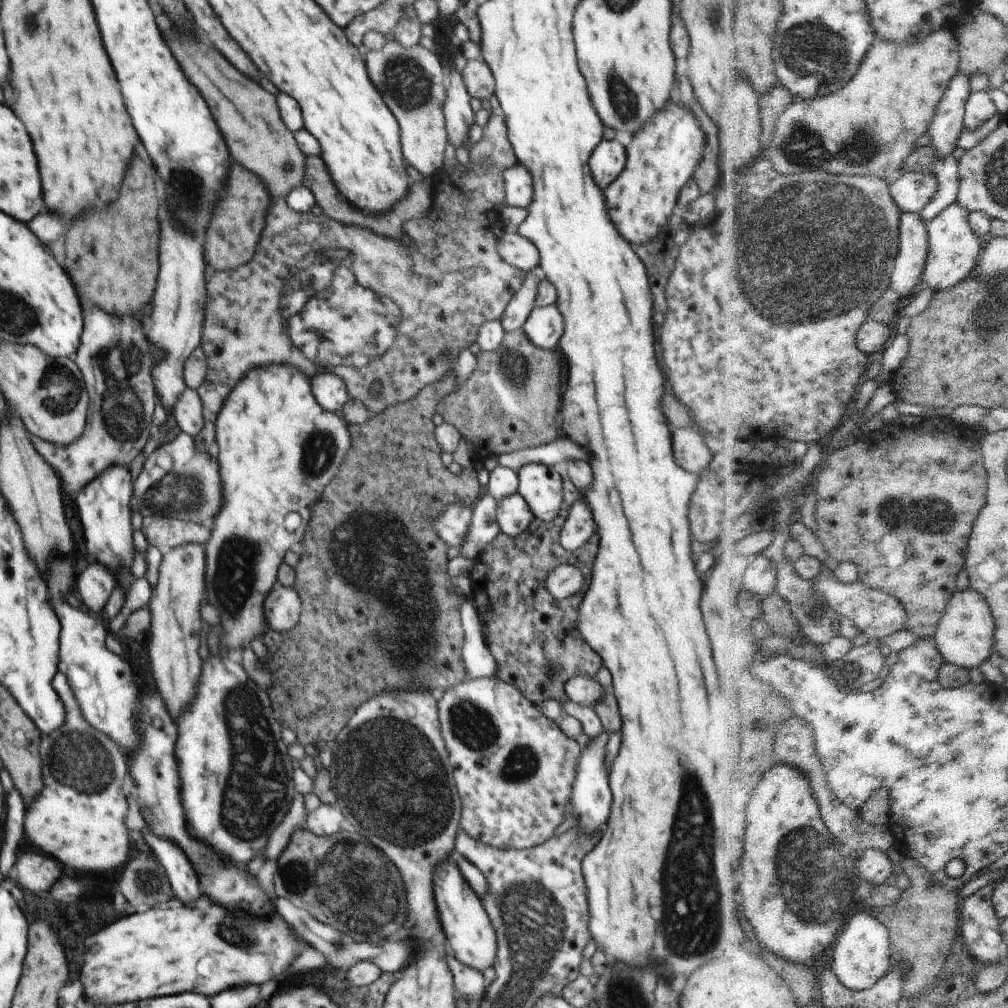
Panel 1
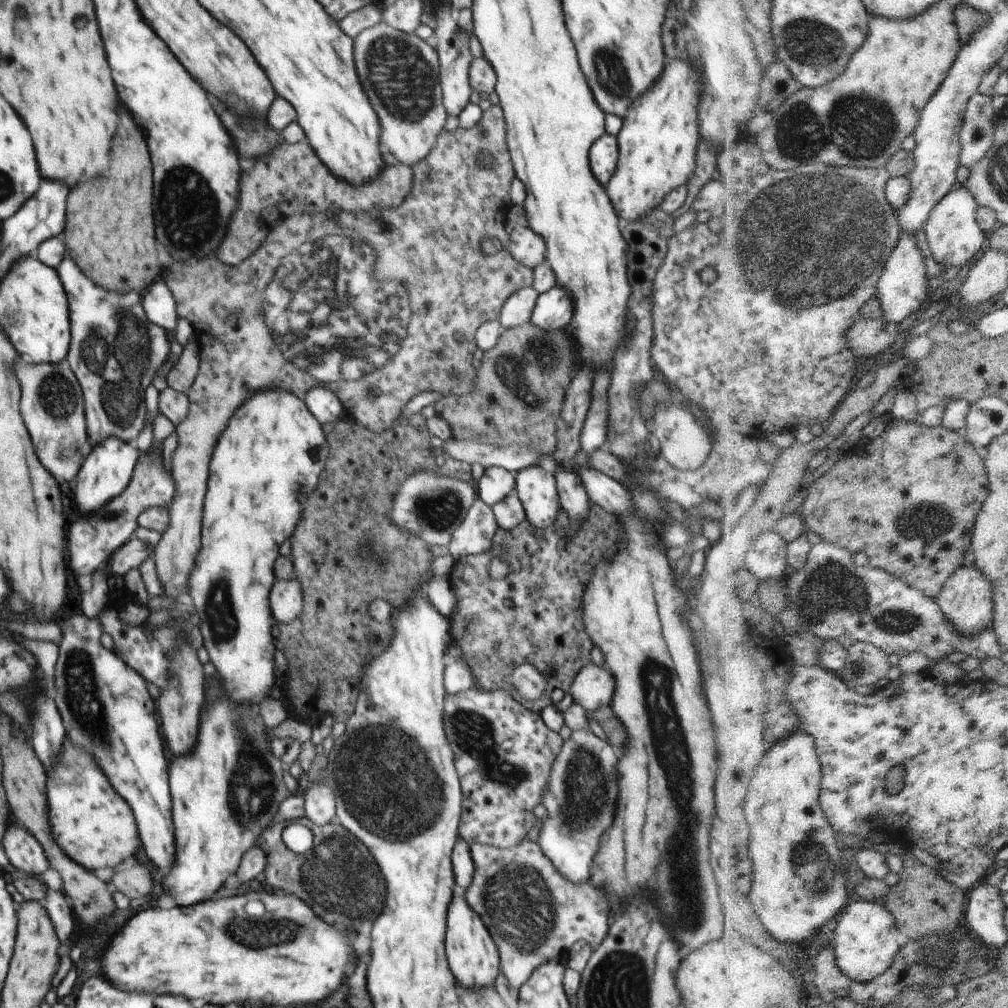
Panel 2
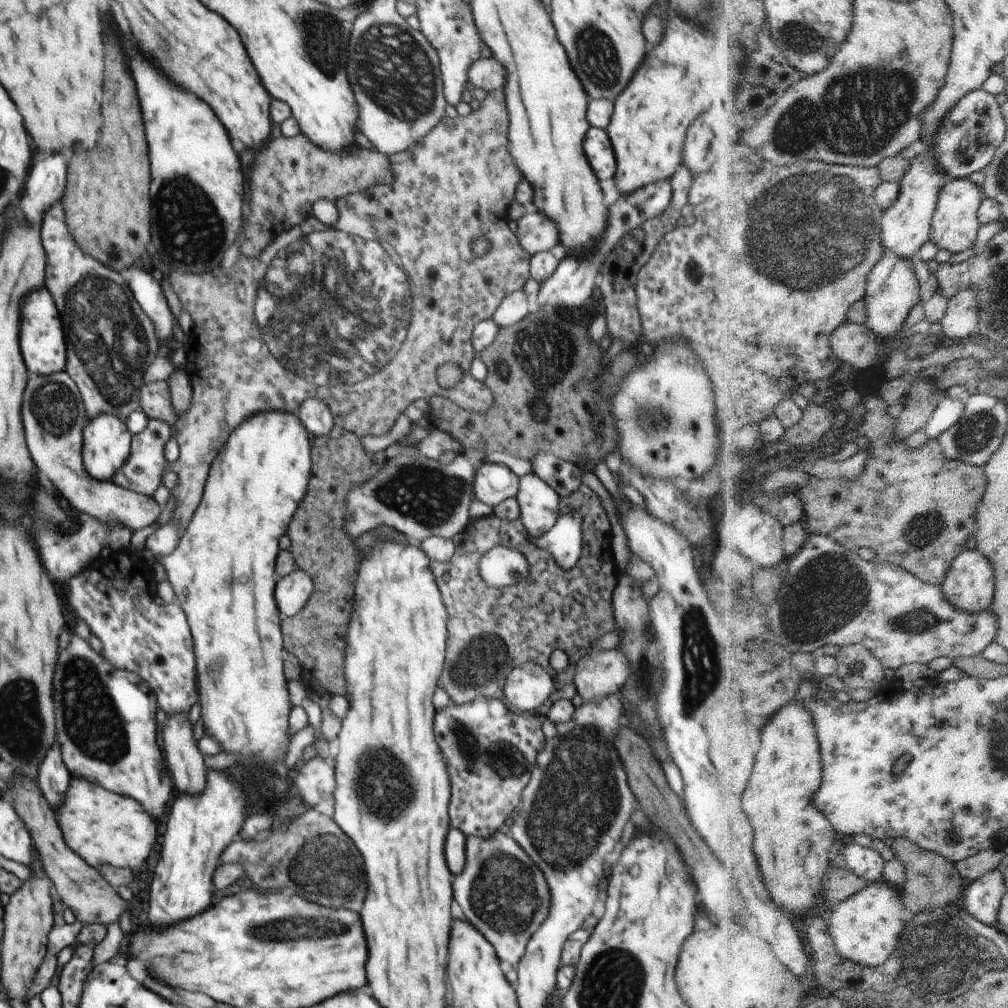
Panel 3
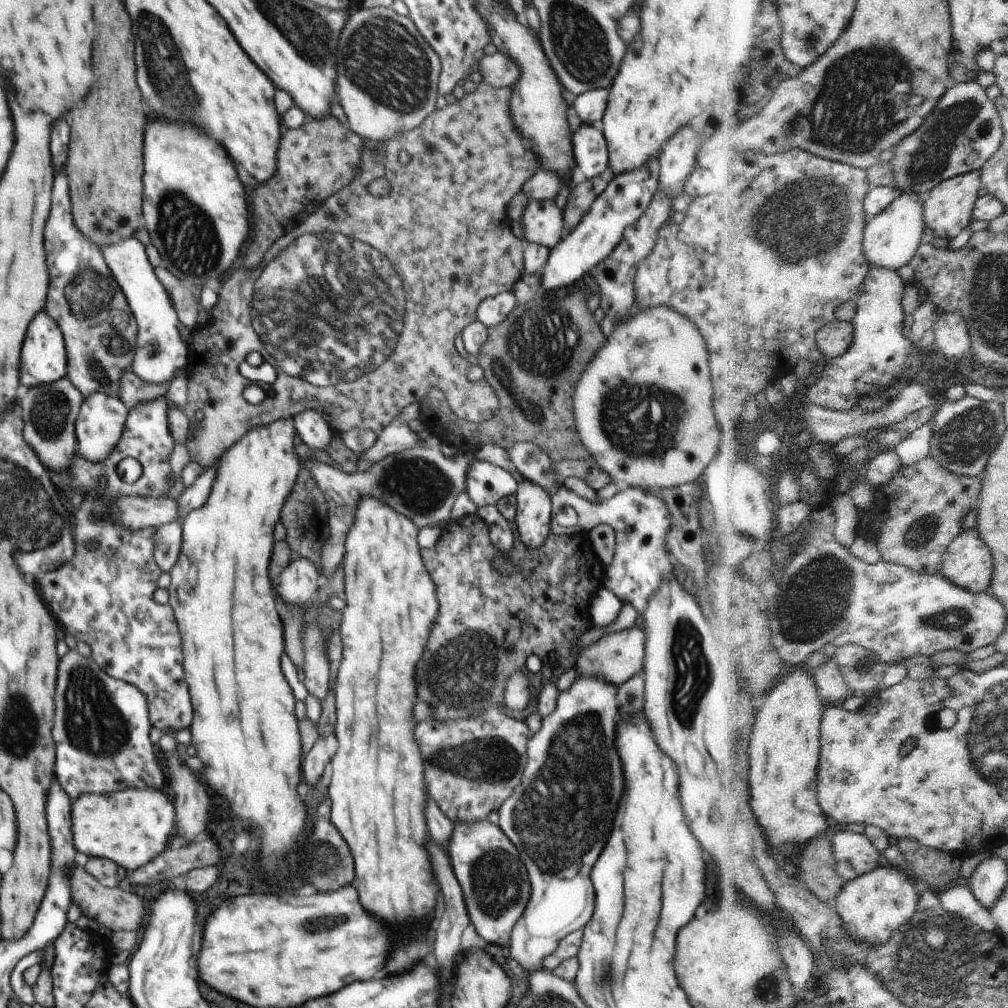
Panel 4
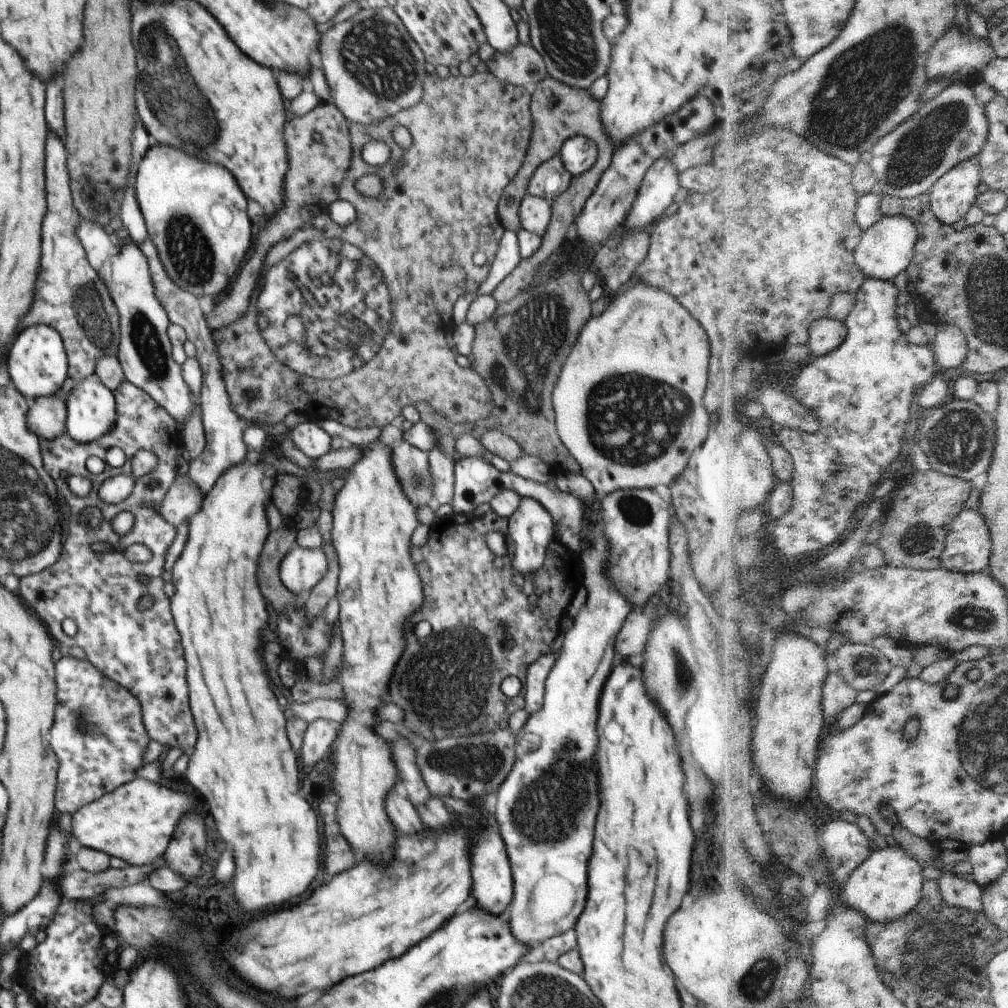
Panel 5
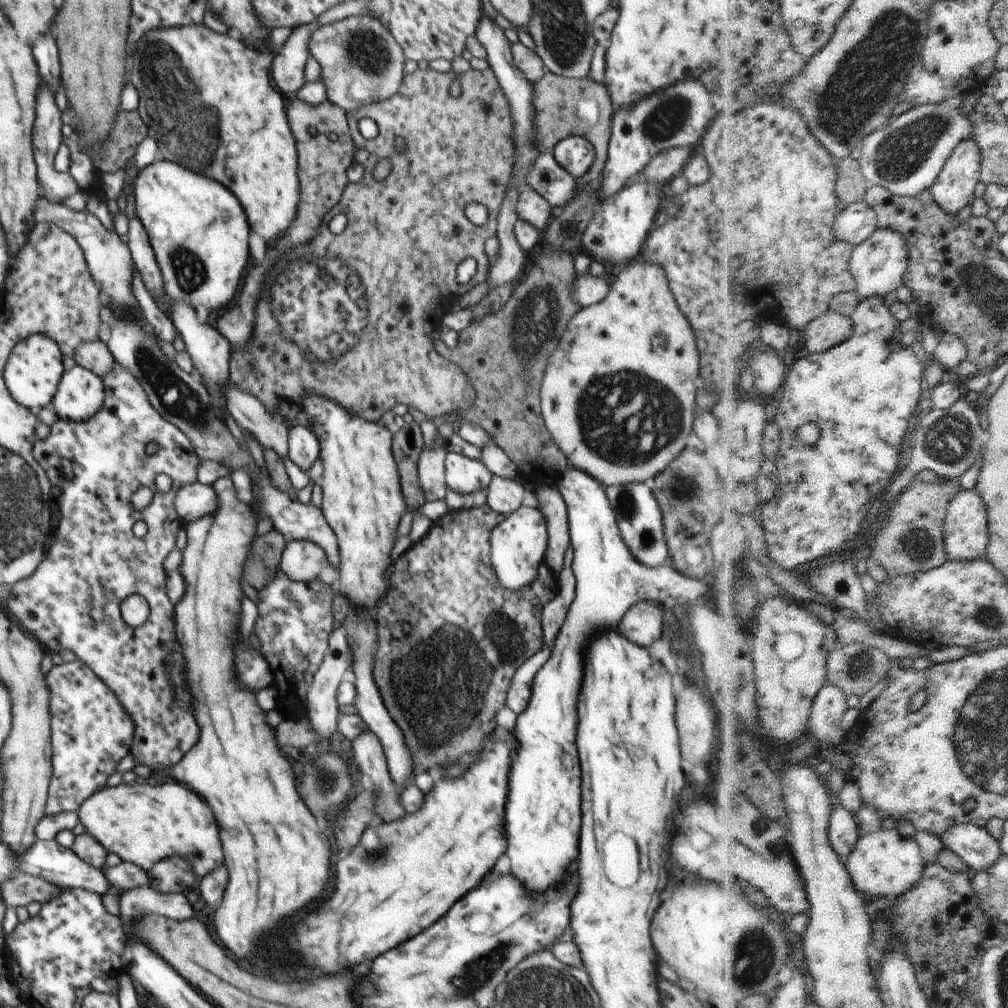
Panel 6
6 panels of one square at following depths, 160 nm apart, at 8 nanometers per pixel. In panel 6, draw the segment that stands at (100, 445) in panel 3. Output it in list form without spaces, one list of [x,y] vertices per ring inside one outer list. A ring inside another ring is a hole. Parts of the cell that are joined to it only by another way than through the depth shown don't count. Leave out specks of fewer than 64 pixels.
[[[76,365],[64,370],[51,407],[61,420],[86,422],[104,402],[104,384],[94,372]]]

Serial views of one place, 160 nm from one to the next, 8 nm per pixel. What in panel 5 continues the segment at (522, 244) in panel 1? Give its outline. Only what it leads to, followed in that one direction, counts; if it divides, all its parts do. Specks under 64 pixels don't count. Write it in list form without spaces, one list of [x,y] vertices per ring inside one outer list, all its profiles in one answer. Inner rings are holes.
[[[527,193],[519,209],[521,228],[543,237],[551,221],[551,205],[545,198]]]

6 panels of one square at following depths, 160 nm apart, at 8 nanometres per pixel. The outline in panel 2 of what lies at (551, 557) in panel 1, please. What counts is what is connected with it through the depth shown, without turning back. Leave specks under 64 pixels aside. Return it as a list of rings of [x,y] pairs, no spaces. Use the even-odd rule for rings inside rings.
[[[590,503],[591,510],[587,522],[578,531],[572,531],[566,511],[560,509],[553,526],[544,530],[536,528],[528,519],[524,519],[516,528],[504,530],[498,527],[491,542],[491,547],[479,555],[466,555],[455,561],[450,573],[450,582],[457,594],[457,605],[451,615],[451,642],[447,661],[454,662],[456,657],[464,657],[477,678],[477,687],[486,690],[510,690],[513,682],[513,670],[523,664],[531,664],[546,678],[548,690],[544,696],[548,700],[550,692],[555,688],[563,690],[564,697],[558,704],[560,710],[570,708],[574,704],[571,695],[571,682],[583,666],[589,665],[592,639],[585,631],[583,621],[582,597],[592,578],[594,566],[604,558],[610,558],[618,548],[618,534],[622,526],[614,514],[606,512],[604,507]],[[494,557],[510,560],[512,569],[503,579],[492,579],[489,564]],[[550,664],[556,664],[556,676],[550,674]]]

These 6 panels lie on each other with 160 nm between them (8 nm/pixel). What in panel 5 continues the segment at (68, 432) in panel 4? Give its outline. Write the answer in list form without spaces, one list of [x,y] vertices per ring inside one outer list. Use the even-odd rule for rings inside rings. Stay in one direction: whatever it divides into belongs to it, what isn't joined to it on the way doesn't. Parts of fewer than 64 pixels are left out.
[[[68,377],[58,392],[30,401],[26,413],[27,427],[40,440],[53,441],[67,432],[67,401],[76,384]]]

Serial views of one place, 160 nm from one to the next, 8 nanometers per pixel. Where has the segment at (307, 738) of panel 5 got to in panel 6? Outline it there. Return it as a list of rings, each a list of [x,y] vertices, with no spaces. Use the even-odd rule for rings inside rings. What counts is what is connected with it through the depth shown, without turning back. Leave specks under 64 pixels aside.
[[[341,628],[332,630],[328,638],[326,655],[313,677],[312,685],[307,691],[308,710],[306,718],[321,740],[329,740],[334,732],[338,731],[339,706],[336,701],[337,688],[344,679],[348,678],[351,666],[350,647],[346,638],[346,632]]]

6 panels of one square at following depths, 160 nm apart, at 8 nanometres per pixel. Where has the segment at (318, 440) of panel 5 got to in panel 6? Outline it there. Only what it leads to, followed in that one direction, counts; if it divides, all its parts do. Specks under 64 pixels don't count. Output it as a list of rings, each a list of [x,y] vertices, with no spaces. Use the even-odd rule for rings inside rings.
[[[294,426],[288,432],[288,459],[300,470],[307,472],[320,454],[318,438],[312,434],[310,427]]]

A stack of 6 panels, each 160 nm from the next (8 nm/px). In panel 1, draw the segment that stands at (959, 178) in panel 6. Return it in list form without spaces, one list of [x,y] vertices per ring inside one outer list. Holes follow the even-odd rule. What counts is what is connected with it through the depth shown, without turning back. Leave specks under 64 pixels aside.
[[[956,202],[942,211],[935,219],[929,222],[929,260],[923,274],[922,288],[932,288],[935,292],[954,288],[977,273],[978,258],[984,253],[985,239],[980,238],[971,225],[971,210],[962,203]]]

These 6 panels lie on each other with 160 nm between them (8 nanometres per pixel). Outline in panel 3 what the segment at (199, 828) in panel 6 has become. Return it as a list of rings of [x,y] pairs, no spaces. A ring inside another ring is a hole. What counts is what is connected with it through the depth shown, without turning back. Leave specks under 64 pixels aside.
[[[71,777],[61,805],[55,810],[55,817],[64,842],[95,868],[110,865],[136,870],[136,866],[148,858],[158,830],[156,822],[136,800],[110,792],[82,777]]]

